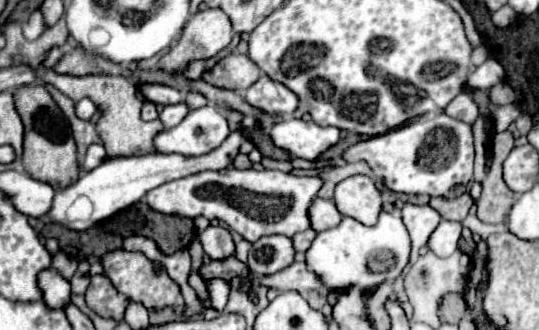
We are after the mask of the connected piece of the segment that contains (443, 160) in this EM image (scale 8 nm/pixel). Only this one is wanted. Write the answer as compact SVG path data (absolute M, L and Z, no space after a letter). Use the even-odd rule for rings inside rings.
M444 112L432 118L420 118L400 128L394 128L382 136L372 136L364 142L350 146L342 158L346 162L364 160L370 164L372 172L386 180L386 186L394 192L404 194L428 194L428 196L444 196L450 188L458 184L468 184L474 178L474 136L472 126L460 120L446 116ZM432 140L430 150L424 152L426 144ZM432 156L432 168L430 168Z

